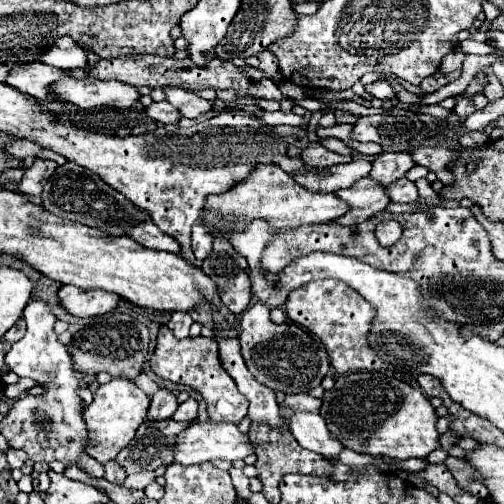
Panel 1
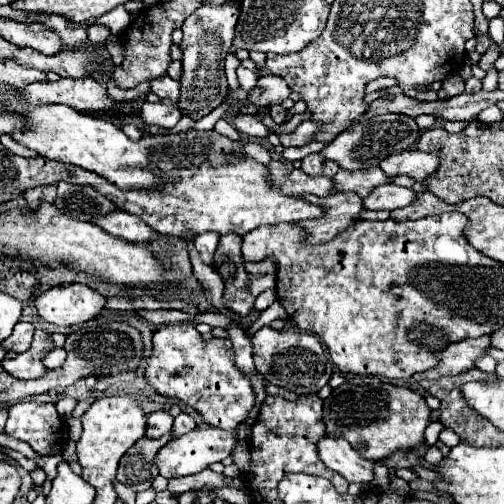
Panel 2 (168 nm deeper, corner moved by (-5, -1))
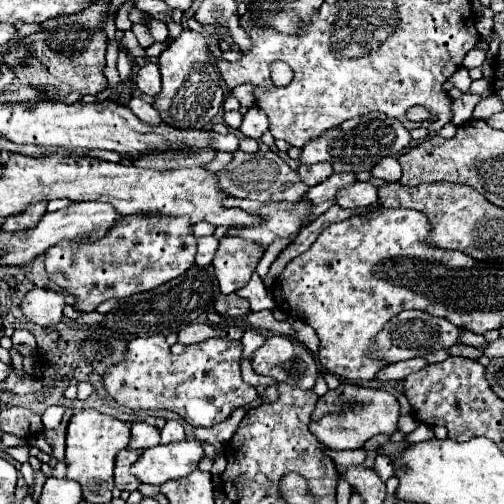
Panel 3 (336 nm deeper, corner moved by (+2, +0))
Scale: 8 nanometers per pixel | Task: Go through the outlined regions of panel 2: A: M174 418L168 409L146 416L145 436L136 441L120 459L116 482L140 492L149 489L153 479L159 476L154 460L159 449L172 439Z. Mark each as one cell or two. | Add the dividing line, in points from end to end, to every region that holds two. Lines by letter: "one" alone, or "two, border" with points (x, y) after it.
A: two, border (171, 432), (166, 432), (156, 438), (143, 436)

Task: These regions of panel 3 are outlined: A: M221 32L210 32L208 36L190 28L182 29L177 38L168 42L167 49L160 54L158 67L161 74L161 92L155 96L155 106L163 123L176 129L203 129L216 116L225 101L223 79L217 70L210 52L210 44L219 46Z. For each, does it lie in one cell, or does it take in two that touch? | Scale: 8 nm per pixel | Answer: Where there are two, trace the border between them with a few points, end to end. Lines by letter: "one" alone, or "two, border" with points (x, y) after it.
A: one

